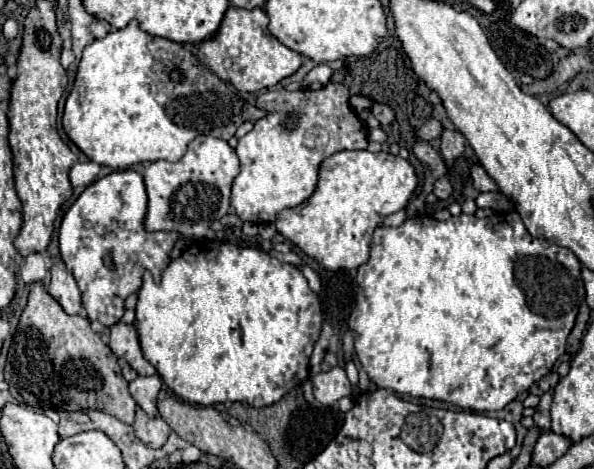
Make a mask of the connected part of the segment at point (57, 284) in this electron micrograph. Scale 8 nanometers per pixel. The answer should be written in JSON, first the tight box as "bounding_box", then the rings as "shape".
{"bounding_box":[49,263,83,315],"shape":[[[55,263],[51,267],[49,293],[55,297],[55,301],[59,301],[59,305],[69,315],[77,315],[81,311],[81,307],[83,307],[83,303],[81,303],[81,291],[79,291],[73,275],[61,263]]]}

